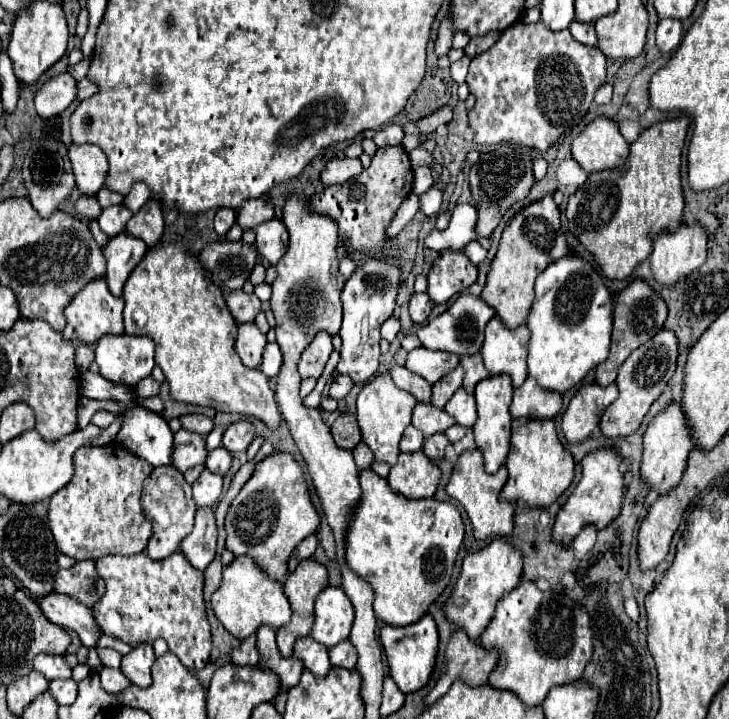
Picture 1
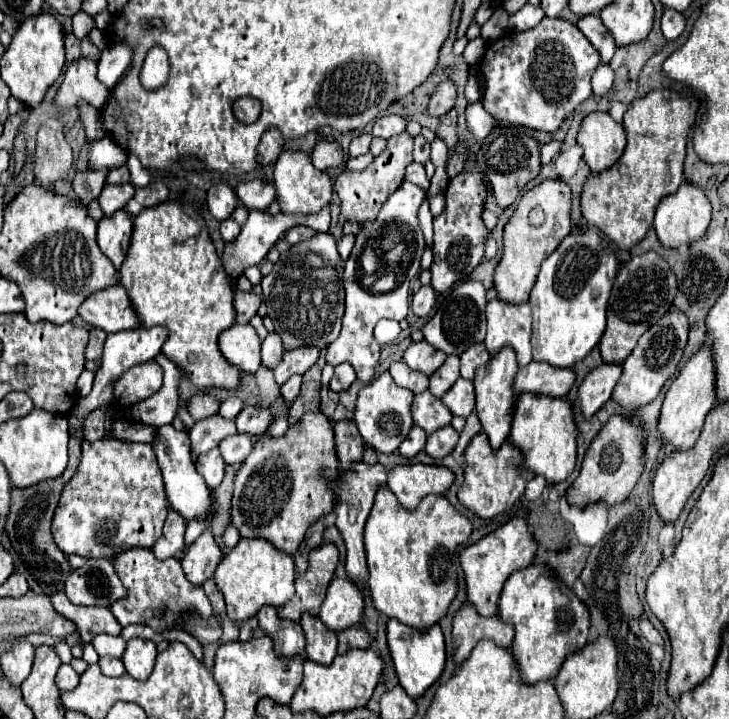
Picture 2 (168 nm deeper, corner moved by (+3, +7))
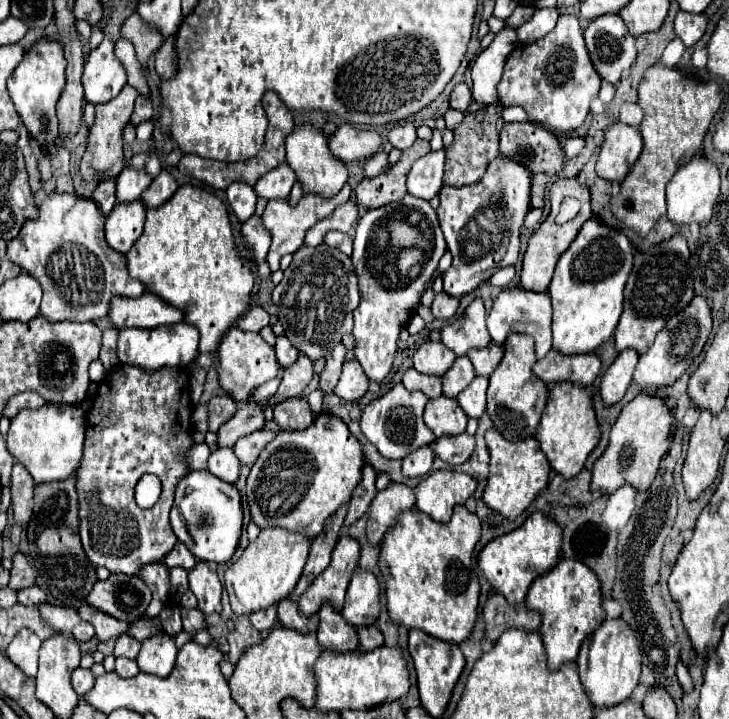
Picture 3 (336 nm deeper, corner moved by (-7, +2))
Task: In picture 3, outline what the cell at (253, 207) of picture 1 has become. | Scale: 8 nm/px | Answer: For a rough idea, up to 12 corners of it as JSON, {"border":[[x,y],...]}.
{"border":[[284,162],[256,182],[258,196],[288,198],[296,174]]}

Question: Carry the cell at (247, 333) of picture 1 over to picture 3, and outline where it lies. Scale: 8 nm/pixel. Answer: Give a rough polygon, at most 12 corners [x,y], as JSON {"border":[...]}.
{"border":[[230,328],[218,346],[218,380],[248,402],[278,374],[258,332]]}

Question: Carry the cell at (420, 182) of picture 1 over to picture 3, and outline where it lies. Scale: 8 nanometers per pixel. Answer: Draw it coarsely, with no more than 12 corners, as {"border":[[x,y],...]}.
{"border":[[444,150],[420,158],[408,194],[432,200],[442,188]]}

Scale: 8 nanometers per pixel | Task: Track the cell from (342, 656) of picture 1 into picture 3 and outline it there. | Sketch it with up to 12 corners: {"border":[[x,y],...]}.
{"border":[[376,624],[360,626],[360,648],[374,650],[384,644]]}

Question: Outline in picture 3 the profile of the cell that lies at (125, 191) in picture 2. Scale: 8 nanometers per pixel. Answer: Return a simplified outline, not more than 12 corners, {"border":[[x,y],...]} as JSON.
{"border":[[132,166],[116,178],[118,202],[132,202],[150,186],[152,176]]}

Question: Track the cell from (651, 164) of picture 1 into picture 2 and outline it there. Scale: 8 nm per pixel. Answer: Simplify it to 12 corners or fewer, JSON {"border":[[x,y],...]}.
{"border":[[696,97],[634,99],[620,161],[586,179],[582,215],[620,251],[684,181]]}

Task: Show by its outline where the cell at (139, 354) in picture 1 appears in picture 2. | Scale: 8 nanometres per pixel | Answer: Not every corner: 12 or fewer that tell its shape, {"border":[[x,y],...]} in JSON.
{"border":[[130,329],[104,341],[94,389],[78,399],[68,425],[82,431],[94,409],[110,409],[114,383],[154,359],[166,329]]}

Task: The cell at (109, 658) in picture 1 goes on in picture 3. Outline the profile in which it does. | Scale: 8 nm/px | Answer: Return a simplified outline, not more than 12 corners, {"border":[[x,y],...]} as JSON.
{"border":[[122,634],[114,656],[136,660],[140,642]]}

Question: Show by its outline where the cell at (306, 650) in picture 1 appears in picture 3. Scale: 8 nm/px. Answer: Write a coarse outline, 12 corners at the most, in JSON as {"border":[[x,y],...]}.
{"border":[[328,602],[320,608],[318,640],[324,648],[352,652],[358,634]]}

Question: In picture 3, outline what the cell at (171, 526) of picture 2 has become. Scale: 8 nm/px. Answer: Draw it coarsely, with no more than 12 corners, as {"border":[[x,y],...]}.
{"border":[[184,544],[166,554],[164,564],[168,568],[180,566],[190,570],[196,566],[196,558],[184,550]]}

